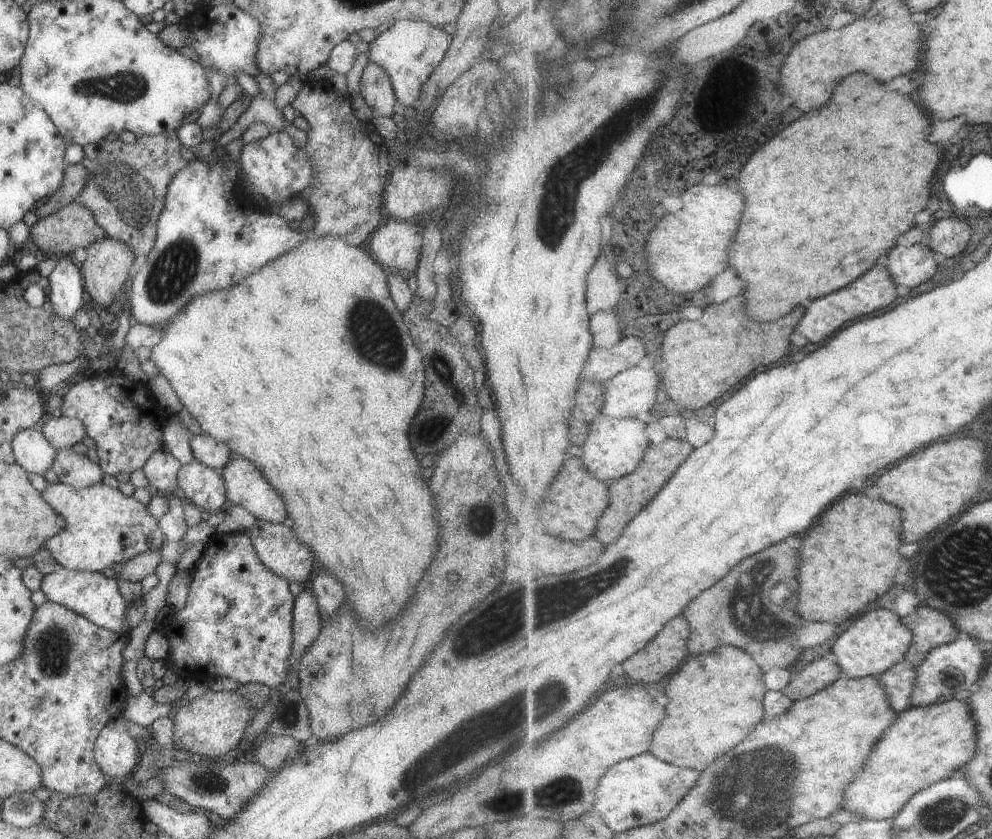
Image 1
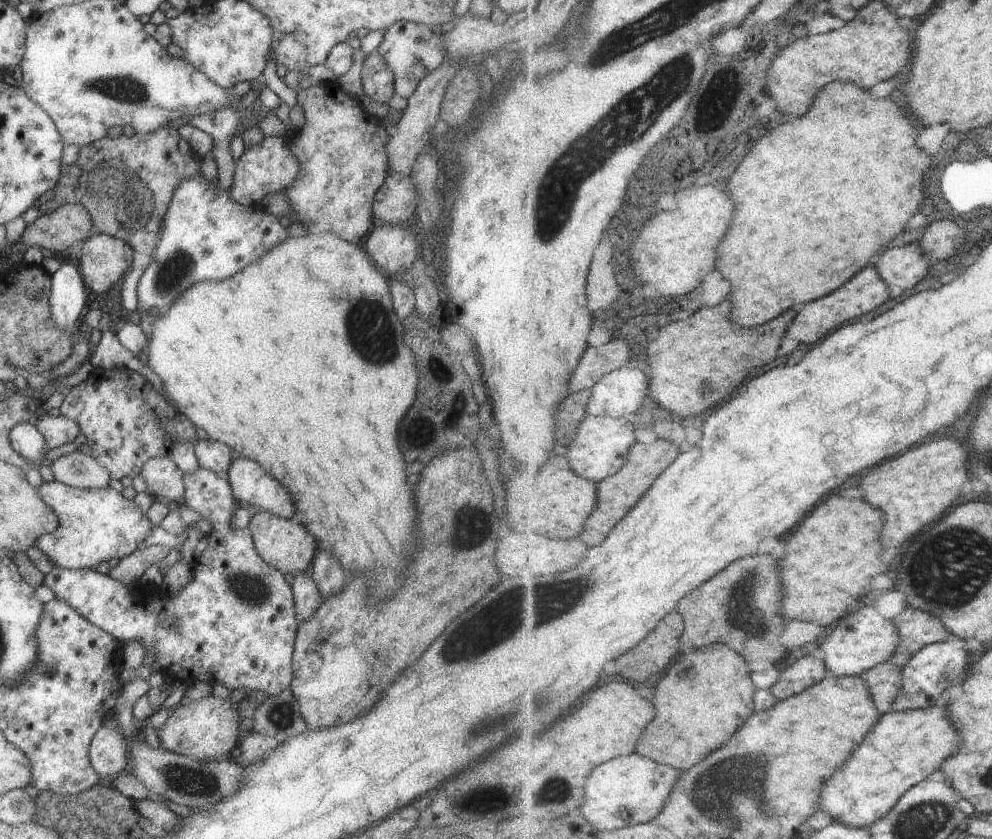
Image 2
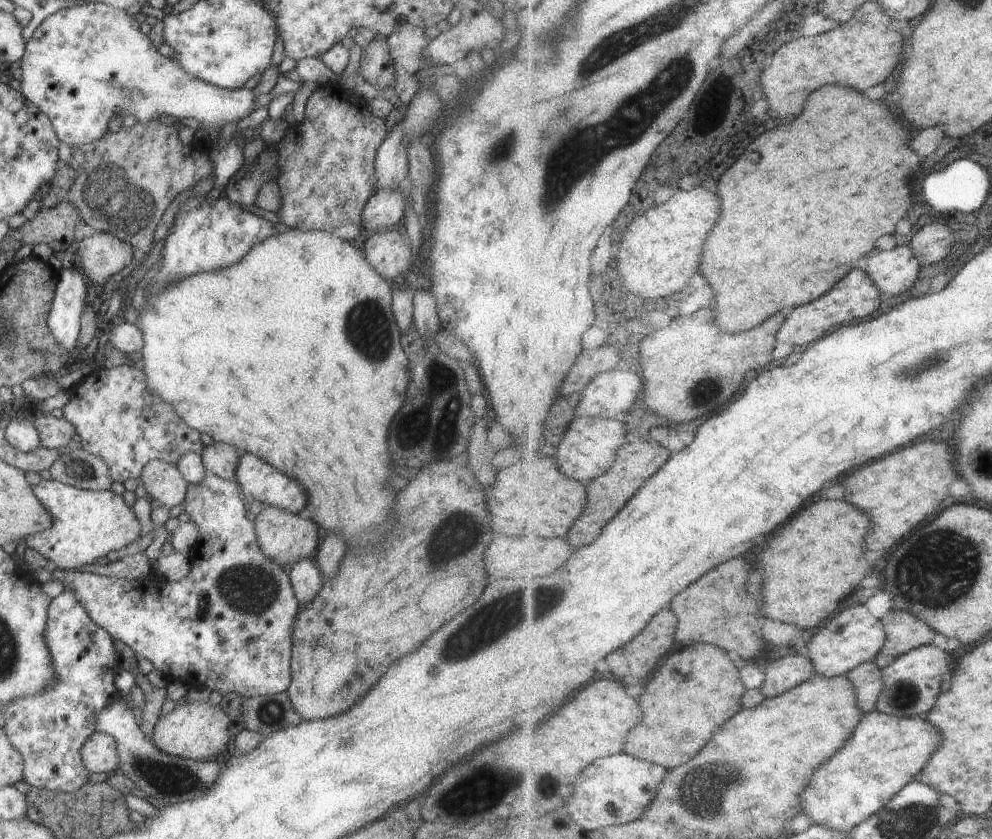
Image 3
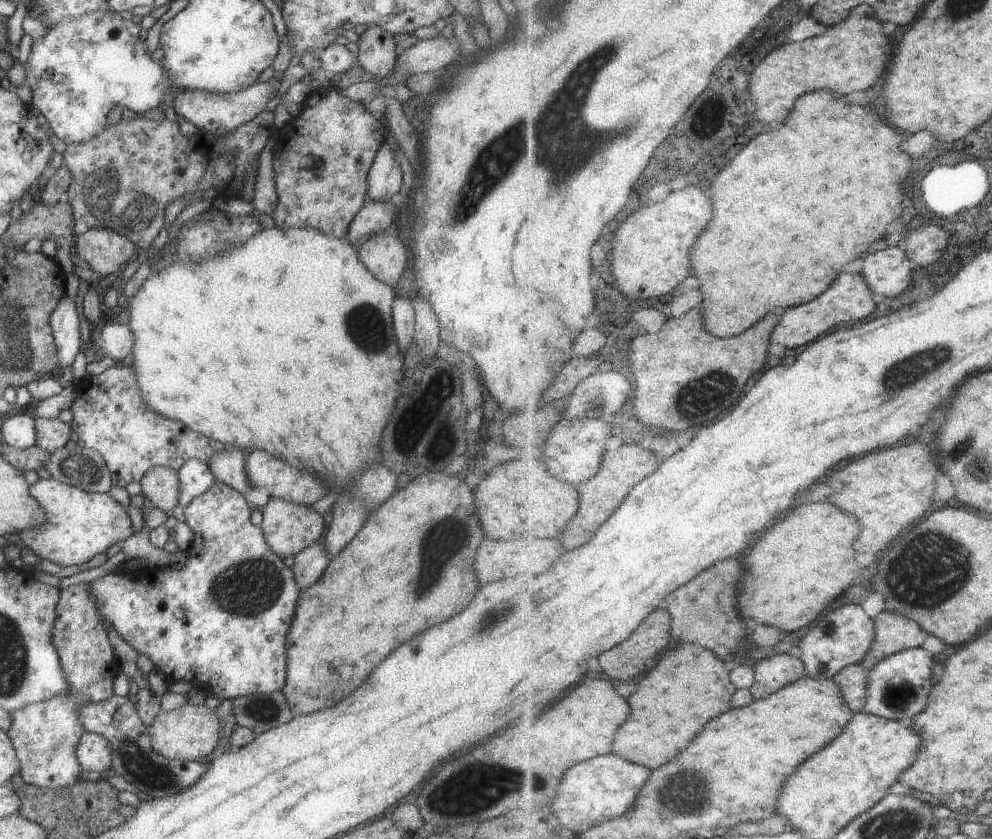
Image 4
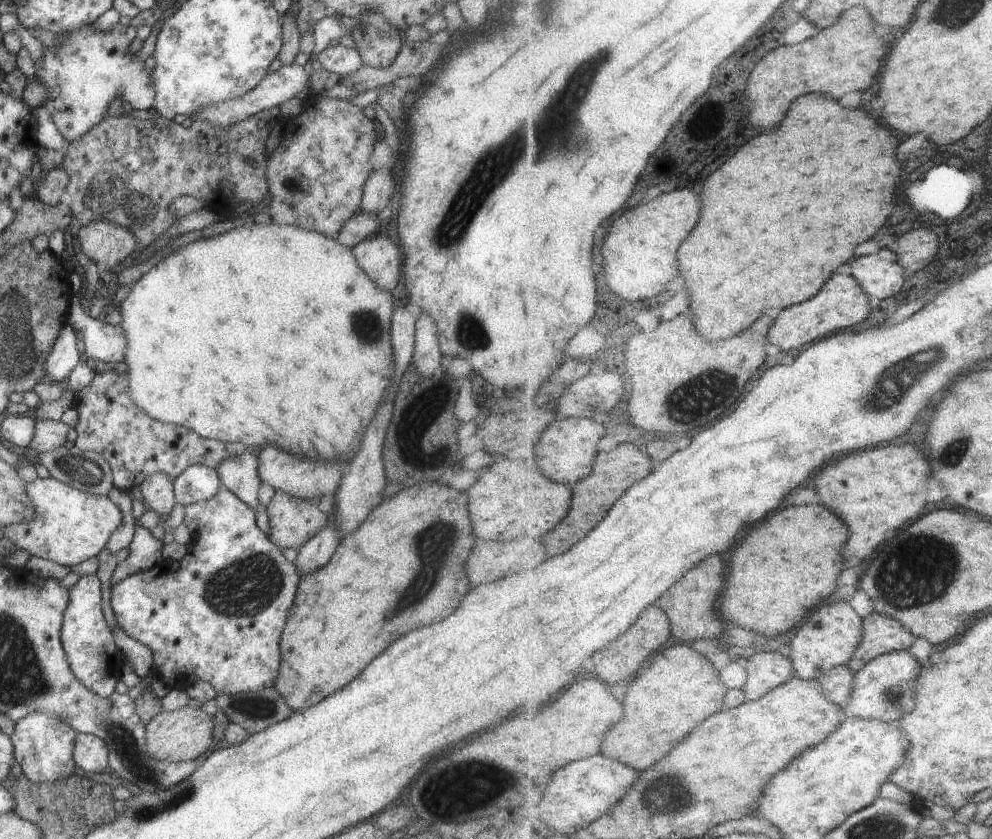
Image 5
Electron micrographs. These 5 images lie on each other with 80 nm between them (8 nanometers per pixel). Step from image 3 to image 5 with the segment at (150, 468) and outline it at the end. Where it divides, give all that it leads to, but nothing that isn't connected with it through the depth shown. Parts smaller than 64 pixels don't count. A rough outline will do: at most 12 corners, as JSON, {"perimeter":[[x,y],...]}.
{"perimeter":[[164,472],[138,486],[146,510],[162,519],[176,504],[172,480]]}

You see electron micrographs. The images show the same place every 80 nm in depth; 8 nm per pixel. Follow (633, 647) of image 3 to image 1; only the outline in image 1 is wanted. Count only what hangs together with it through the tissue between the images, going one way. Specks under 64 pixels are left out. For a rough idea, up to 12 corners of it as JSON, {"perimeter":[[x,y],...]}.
{"perimeter":[[671,620],[623,664],[637,682],[661,682],[689,658],[689,624]]}

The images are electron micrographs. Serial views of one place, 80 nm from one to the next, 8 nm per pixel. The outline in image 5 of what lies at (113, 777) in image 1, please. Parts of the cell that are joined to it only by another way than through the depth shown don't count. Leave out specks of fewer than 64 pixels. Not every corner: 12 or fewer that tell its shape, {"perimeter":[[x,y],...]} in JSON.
{"perimeter":[[77,733],[72,759],[85,771],[108,770],[100,738]]}

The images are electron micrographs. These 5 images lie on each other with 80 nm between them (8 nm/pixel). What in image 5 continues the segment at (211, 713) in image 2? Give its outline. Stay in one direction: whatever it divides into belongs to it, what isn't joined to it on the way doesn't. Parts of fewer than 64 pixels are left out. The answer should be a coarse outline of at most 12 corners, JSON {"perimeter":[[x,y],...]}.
{"perimeter":[[185,705],[144,724],[146,754],[168,763],[209,748],[212,717]]}

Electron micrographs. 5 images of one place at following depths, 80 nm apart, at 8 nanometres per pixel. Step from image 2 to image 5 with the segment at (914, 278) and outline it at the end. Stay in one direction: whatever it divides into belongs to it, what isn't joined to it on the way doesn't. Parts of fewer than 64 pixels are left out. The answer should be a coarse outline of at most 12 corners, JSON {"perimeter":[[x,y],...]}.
{"perimeter":[[893,250],[857,257],[852,275],[874,301],[897,296],[907,271]]}

